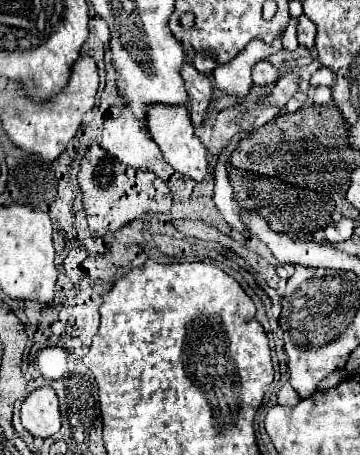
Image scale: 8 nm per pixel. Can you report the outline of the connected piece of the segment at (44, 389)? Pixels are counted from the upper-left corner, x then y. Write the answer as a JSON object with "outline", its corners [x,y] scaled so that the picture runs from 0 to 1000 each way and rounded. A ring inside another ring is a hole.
{"outline":[[[114,848],[64,879],[58,927],[69,945],[81,945],[92,958],[108,963],[131,963],[164,949],[169,941],[164,884],[142,848]]]}

